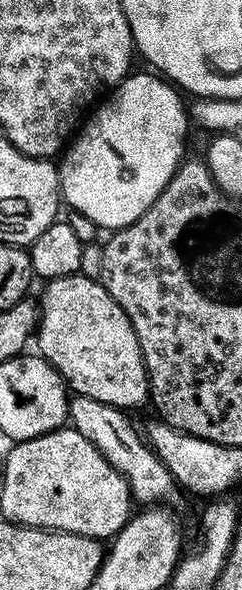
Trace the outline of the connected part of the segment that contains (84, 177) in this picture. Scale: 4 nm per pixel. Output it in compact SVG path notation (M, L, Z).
M130 72L92 110L93 118L86 123L85 130L77 138L72 138L73 146L71 141L59 161L64 204L70 205L70 210L82 213L87 219L94 221L102 230L116 231L134 225L151 207L151 203L159 199L186 156L185 132L191 129L187 105L181 102L182 94L168 80L149 73Z

